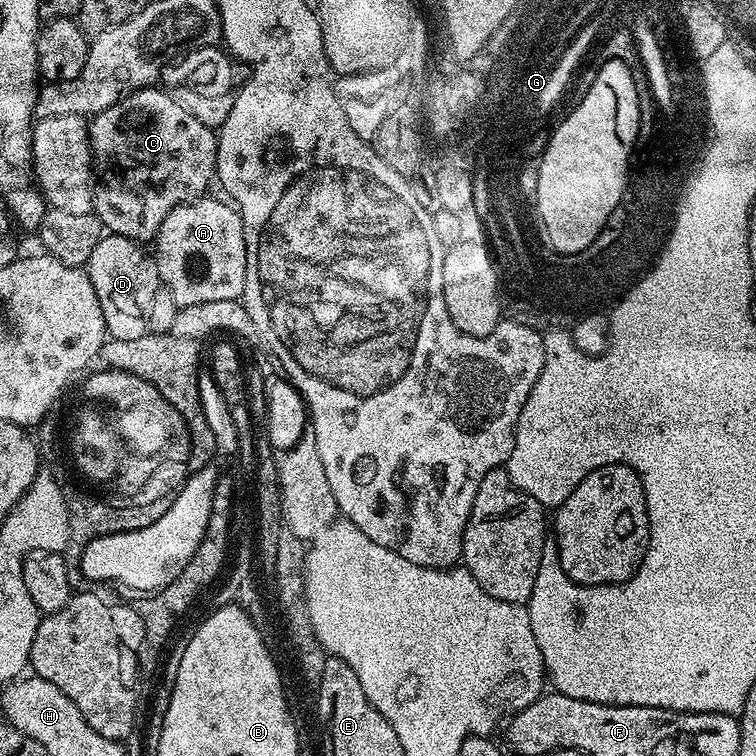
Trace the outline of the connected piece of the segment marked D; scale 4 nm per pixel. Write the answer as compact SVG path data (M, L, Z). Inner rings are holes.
M105 234L98 246L94 246L94 254L90 254L86 265L94 294L98 294L98 302L104 311L107 335L114 340L149 335L150 308L161 286L160 271L155 259L140 248L143 247L135 240Z

